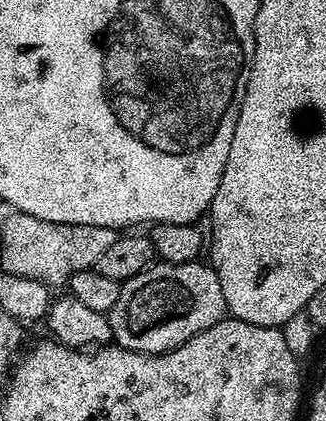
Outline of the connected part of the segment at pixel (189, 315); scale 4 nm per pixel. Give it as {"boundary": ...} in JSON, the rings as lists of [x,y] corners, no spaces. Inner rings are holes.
{"boundary":[[[152,263],[120,284],[117,303],[113,303],[109,320],[114,344],[120,349],[168,353],[193,339],[193,335],[213,327],[213,323],[224,320],[226,313],[225,295],[210,264]]]}

